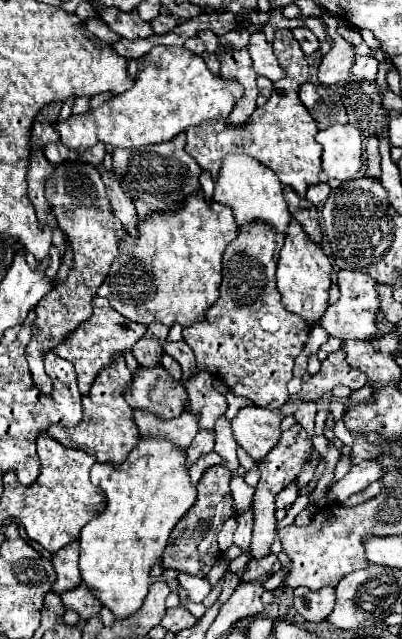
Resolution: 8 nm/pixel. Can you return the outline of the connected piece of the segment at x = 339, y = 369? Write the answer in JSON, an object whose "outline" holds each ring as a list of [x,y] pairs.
{"outline":[[[343,351],[331,353],[325,361],[321,361],[321,371],[305,383],[309,387],[309,401],[317,401],[323,393],[331,391],[335,385],[347,385],[353,391],[361,389],[367,383],[367,377],[361,371],[355,371],[347,365]]]}

